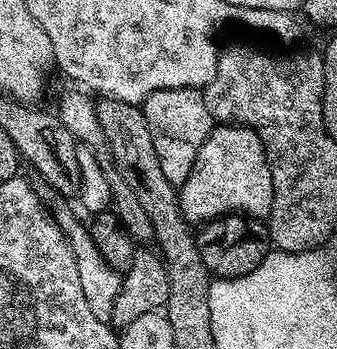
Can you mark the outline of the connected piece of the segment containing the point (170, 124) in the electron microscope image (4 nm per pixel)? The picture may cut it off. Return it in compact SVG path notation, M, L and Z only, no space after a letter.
M167 88L150 94L143 102L146 126L154 138L154 154L158 154L158 166L166 173L171 184L177 186L190 178L190 170L202 150L202 142L214 127L210 110L204 101L204 93L199 88Z

